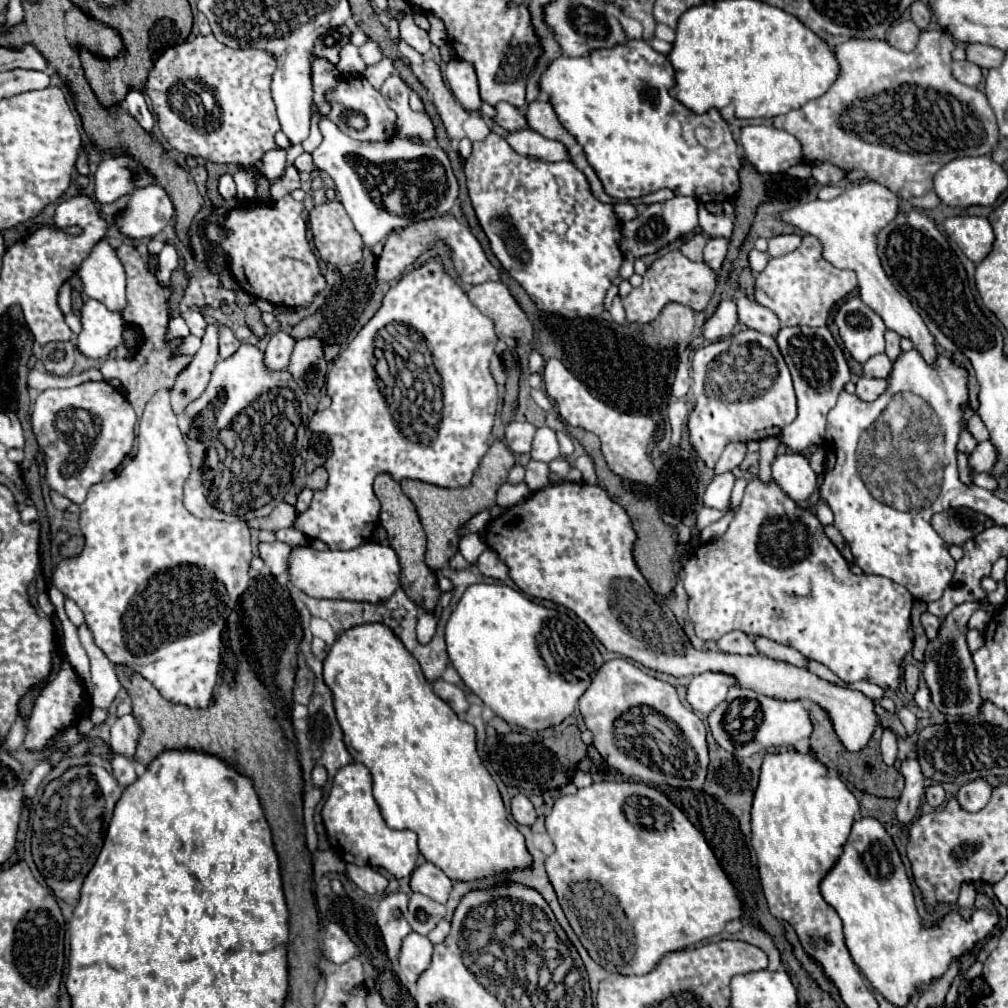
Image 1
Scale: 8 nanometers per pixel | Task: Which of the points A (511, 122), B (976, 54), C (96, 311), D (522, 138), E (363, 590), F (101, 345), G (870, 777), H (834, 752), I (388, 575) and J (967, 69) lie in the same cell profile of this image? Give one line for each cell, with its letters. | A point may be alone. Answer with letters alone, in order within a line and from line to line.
A
B
C F
D
E I
G H
J

